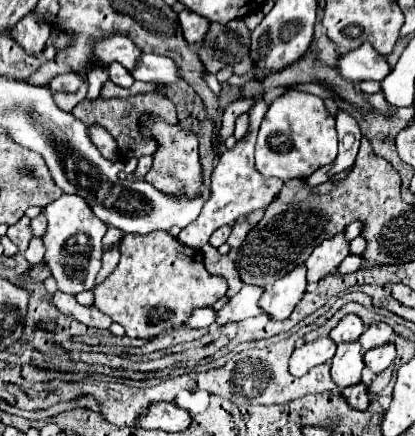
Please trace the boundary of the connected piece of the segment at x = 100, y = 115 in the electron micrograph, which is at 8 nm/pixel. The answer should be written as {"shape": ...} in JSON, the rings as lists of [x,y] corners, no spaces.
{"shape":[[[148,92],[148,94],[136,94],[136,96],[128,96],[128,98],[110,98],[110,100],[94,100],[90,102],[87,98],[82,100],[72,110],[72,114],[81,120],[86,126],[96,122],[102,124],[104,128],[108,128],[108,132],[116,138],[118,148],[120,148],[120,156],[122,158],[140,158],[144,154],[154,154],[160,146],[154,138],[144,138],[140,134],[140,118],[144,114],[152,114],[158,118],[164,118],[168,124],[178,124],[178,114],[176,114],[176,106],[164,98],[158,96],[156,92]]]}

